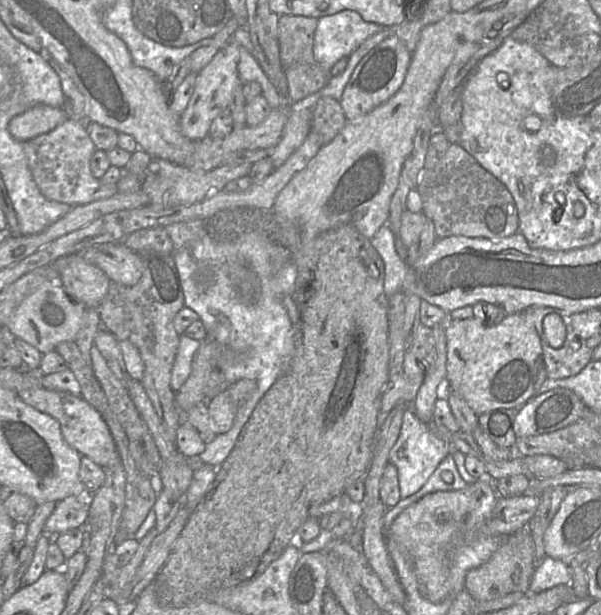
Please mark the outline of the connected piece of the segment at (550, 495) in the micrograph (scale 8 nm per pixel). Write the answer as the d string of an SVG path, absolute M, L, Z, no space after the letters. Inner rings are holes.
M561 488L547 489L541 495L537 510L527 525L535 543L536 563L546 556L543 541L544 533L558 512L562 500L568 493Z

